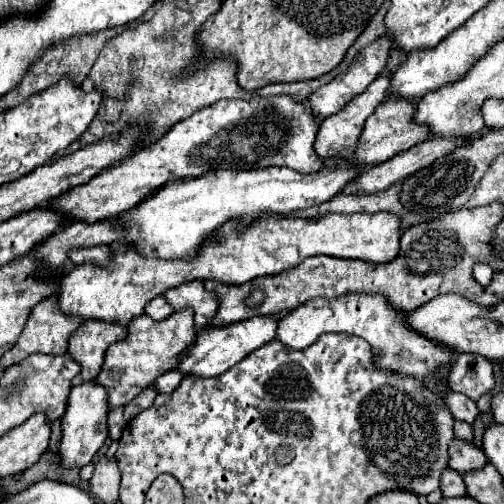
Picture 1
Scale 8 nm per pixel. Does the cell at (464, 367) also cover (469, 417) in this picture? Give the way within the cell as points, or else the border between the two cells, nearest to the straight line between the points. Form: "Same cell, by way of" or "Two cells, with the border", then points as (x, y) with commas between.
Two cells, with the border (447, 388), (450, 388), (452, 391), (458, 393), (463, 393), (465, 396), (468, 396), (471, 400), (473, 400), (473, 402), (477, 403)

